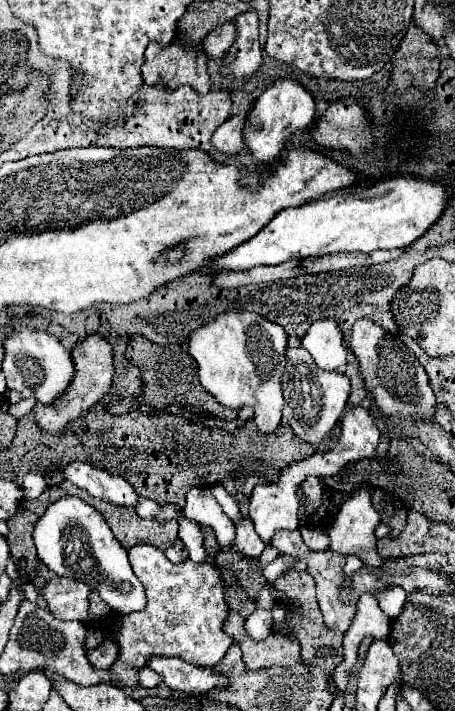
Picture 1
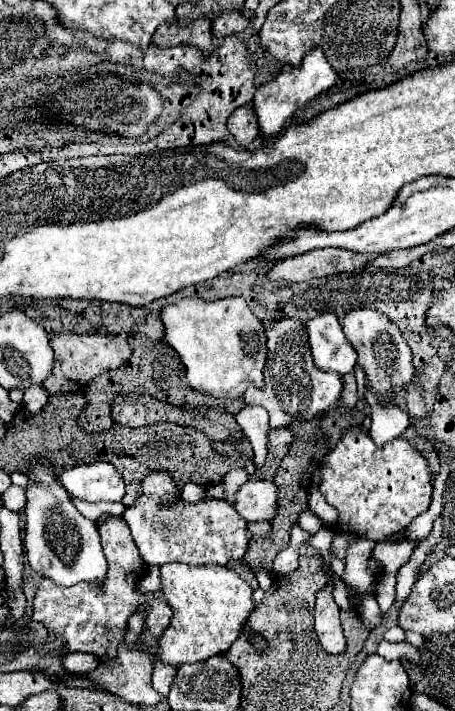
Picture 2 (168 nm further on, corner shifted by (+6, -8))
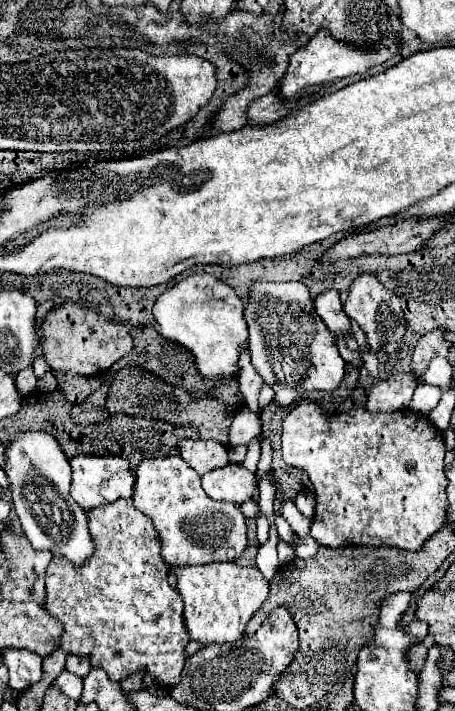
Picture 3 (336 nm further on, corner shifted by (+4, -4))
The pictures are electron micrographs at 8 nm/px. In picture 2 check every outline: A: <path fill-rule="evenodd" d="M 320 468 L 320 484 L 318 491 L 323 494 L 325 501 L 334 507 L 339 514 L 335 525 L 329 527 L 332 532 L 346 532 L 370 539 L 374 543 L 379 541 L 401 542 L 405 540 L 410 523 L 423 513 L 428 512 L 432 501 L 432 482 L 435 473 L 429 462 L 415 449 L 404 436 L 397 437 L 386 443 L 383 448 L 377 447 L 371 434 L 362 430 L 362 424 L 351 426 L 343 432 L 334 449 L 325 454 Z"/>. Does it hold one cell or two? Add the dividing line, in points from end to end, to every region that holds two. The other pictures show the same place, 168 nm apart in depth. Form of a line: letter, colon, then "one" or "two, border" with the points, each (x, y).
A: one

